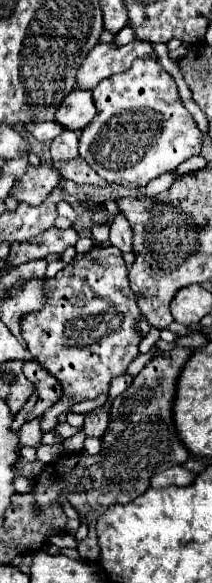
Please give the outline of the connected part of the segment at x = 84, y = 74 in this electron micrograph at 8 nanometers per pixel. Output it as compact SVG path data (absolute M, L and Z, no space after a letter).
M131 42L125 46L115 44L99 44L87 58L83 60L83 66L79 66L79 78L77 90L93 90L95 84L99 84L103 78L125 72L131 68L131 64L137 58L157 58L157 52L151 48L149 42Z

